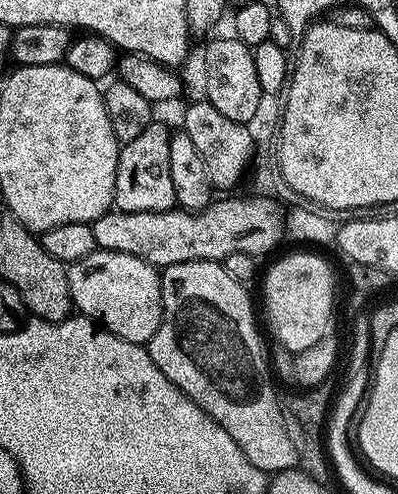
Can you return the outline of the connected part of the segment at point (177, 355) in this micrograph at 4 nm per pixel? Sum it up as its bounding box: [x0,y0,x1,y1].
[147,261,298,475]

